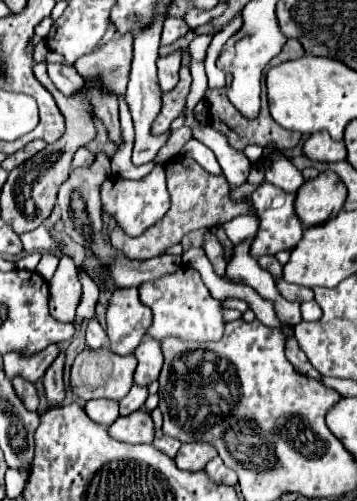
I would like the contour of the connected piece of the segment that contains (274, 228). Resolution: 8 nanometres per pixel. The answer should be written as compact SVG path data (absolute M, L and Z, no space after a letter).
M262 184L254 194L252 194L252 204L260 216L260 230L256 234L256 240L252 244L250 254L254 258L264 255L275 255L282 250L292 250L300 240L302 240L302 222L294 212L294 194L284 192L272 184Z

